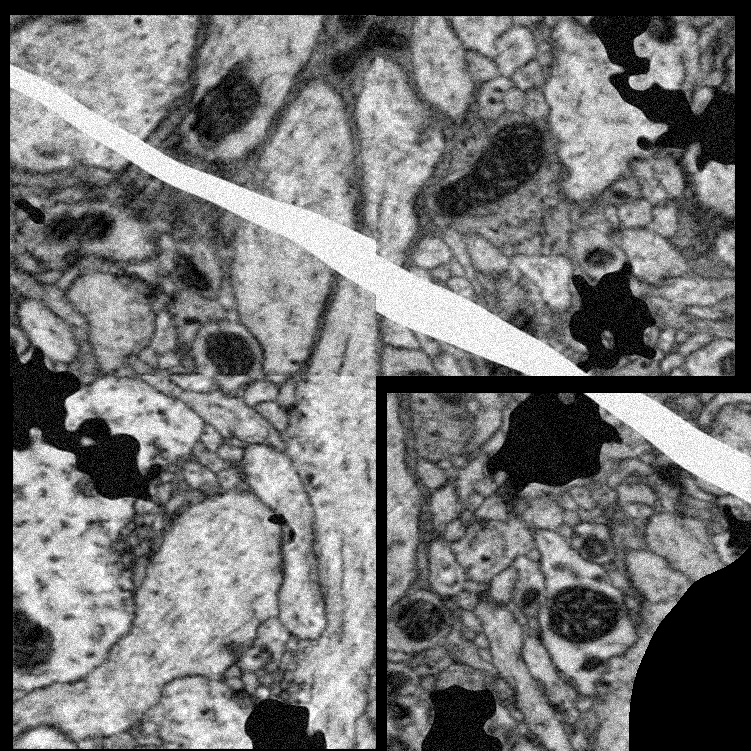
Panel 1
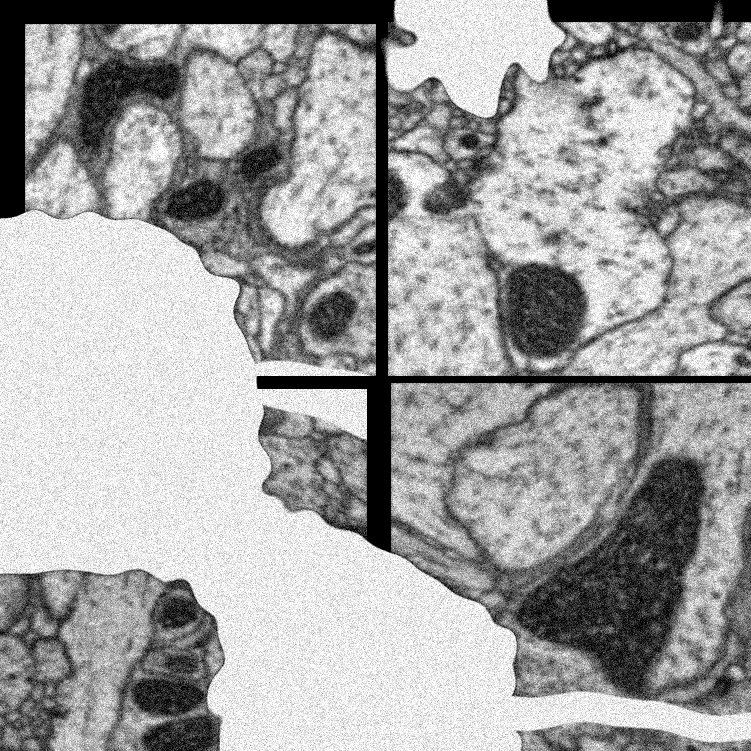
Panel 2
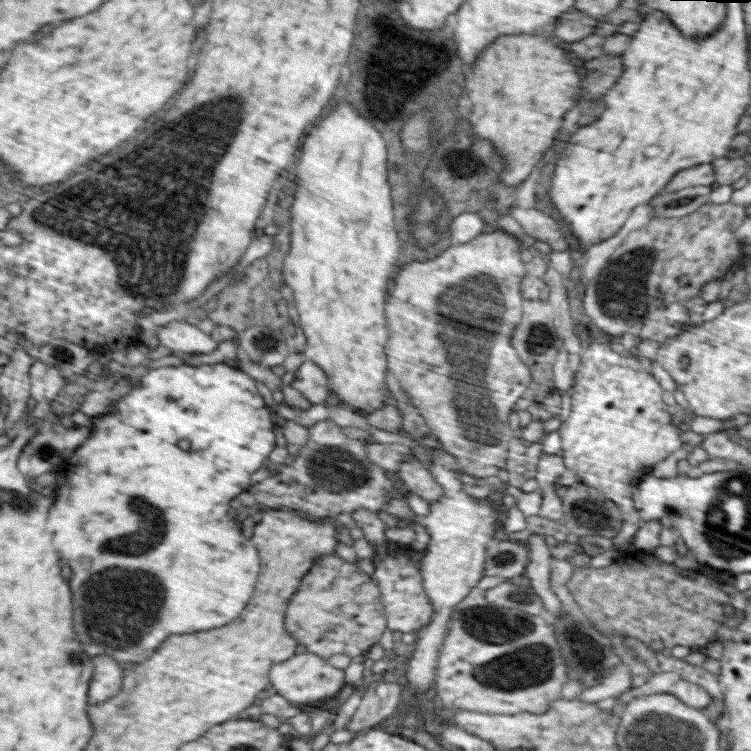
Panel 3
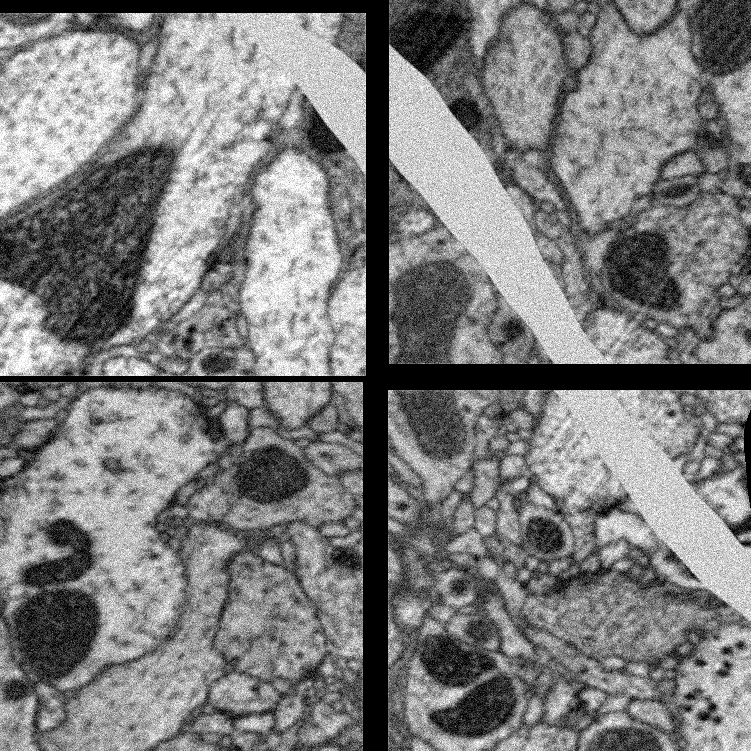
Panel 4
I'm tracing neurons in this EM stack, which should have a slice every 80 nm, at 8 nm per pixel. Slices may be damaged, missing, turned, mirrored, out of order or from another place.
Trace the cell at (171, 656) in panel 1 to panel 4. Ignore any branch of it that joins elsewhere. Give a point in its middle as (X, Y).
(132, 708)

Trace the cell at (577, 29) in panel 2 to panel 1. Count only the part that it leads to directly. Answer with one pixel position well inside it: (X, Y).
(49, 334)

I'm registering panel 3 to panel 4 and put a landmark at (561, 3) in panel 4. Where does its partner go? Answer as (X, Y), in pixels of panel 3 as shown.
(582, 32)

